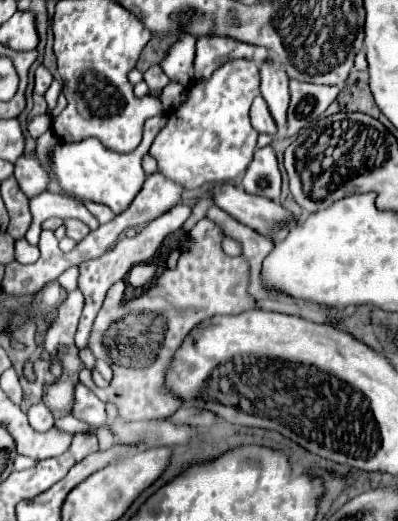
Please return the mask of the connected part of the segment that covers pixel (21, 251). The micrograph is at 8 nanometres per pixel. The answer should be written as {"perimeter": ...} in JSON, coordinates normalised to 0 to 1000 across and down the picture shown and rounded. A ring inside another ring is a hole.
{"perimeter":[[[60,457],[40,461],[40,499],[50,507],[85,507],[95,499],[95,472],[75,472]]]}

